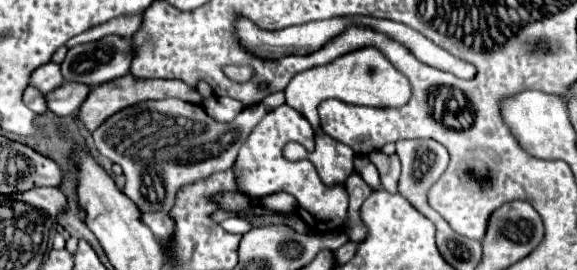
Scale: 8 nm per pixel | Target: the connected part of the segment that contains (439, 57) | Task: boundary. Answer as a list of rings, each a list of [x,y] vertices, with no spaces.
[[[362,17],[362,23],[366,25],[372,25],[374,29],[390,35],[392,39],[400,41],[402,45],[406,45],[420,61],[436,67],[436,69],[442,69],[442,71],[448,71],[448,73],[454,73],[456,77],[460,79],[472,79],[476,75],[476,69],[466,61],[460,61],[460,57],[444,51],[442,47],[438,47],[436,43],[432,43],[430,39],[422,37],[422,33],[406,27],[406,25],[400,25],[400,23],[392,23],[392,21],[380,21],[380,19],[368,19],[368,17]]]

